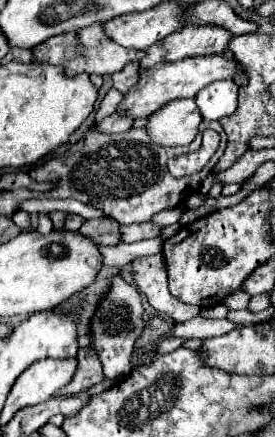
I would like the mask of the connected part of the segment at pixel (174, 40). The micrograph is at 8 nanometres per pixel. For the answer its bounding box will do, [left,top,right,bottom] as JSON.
[141,25,233,67]

